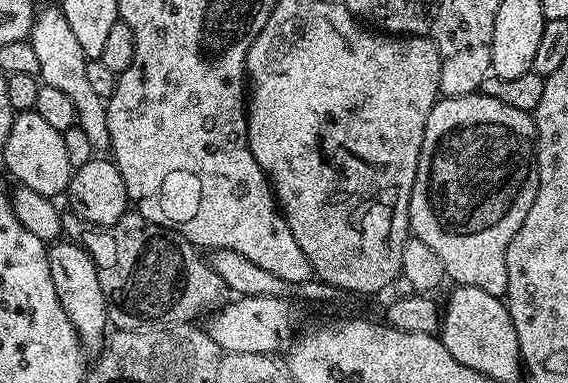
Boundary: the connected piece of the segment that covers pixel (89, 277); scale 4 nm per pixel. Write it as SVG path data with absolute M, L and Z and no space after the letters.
M60 240L49 247L48 265L50 266L51 281L54 282L55 293L58 294L62 308L66 310L66 316L70 318L70 322L76 329L81 344L85 349L99 350L104 347L106 332L100 328L83 328L83 326L84 324L96 324L99 320L107 321L110 309L101 283L98 281L96 264L87 249L79 243L76 244Z

